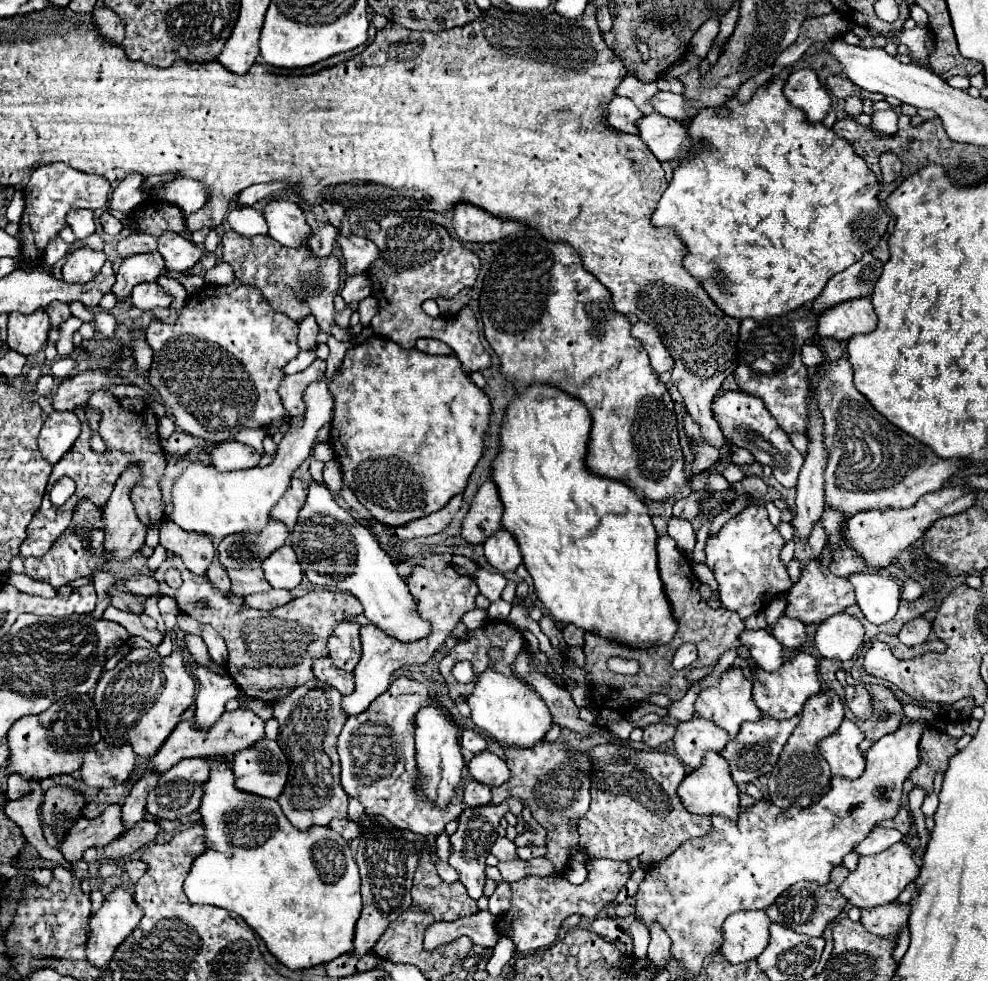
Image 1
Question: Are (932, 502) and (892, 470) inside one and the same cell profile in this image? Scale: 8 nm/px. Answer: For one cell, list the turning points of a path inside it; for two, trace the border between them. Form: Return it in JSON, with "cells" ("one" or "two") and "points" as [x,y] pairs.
{"cells":"two","points":[[848,516],[875,509],[912,507],[923,495],[944,487]]}

